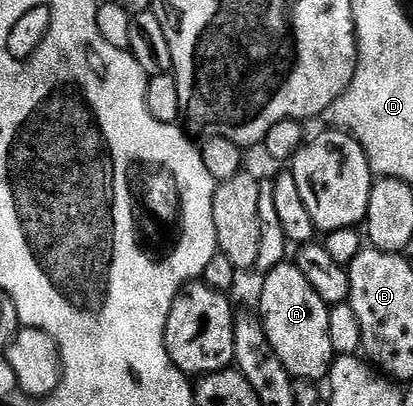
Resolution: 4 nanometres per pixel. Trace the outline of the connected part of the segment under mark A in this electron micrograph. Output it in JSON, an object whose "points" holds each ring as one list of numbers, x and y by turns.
{"points":[[283,262,277,264,270,272,265,273,262,284,262,308,260,307,260,315,262,317,262,325,268,334,268,342,272,342,272,350,276,350,276,354,280,358,280,362,284,362,284,366,289,370,291,376,300,380,312,380,322,382,330,375,330,365,333,363,336,353,332,350,332,338,328,338,328,314,331,305,324,302,324,298,320,298,320,294,316,294,316,290,312,290,312,285,308,283,308,278,304,278,304,274,300,274,297,263]]}

